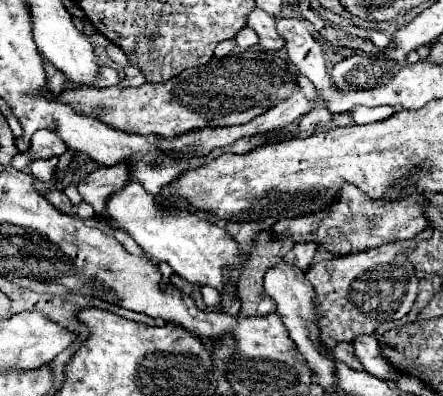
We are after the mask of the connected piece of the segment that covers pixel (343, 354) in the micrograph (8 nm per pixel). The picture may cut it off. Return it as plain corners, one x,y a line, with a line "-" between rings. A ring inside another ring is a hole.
342,342
342,344
338,344
330,354
332,354
336,360
340,360
340,362
344,362
344,364
348,364
348,366
358,366
360,362
356,362
352,350
354,350
352,342

